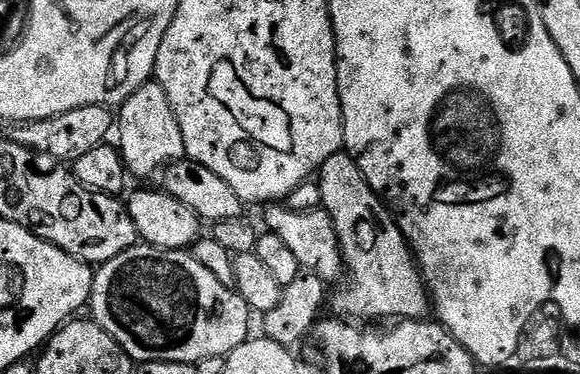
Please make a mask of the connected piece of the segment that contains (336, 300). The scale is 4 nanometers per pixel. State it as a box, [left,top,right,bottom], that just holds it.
[319,152,431,320]

